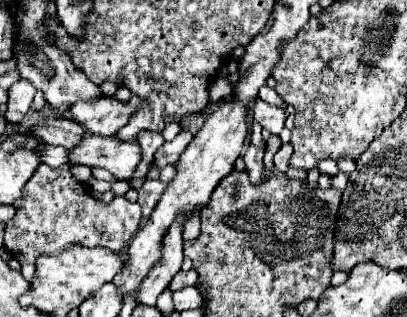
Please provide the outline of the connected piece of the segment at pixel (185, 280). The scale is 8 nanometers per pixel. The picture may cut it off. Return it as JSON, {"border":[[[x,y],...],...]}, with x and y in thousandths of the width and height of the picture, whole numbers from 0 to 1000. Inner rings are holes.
{"border":[[[464,852],[464,858],[435,858],[430,864],[430,877],[425,877],[425,890],[415,896],[415,915],[425,921],[425,915],[440,915],[440,909],[450,909],[450,902],[479,902],[484,896],[484,864],[474,858],[474,852]]]}

